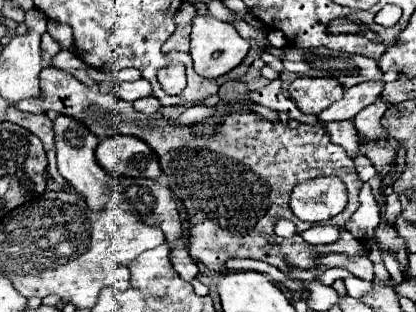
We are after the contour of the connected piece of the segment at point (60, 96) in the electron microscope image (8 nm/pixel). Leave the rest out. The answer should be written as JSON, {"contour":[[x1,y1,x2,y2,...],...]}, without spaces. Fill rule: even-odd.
{"contour":[[46,67,40,73,40,87,42,95,38,99,24,99,16,103,16,107,28,113,54,111,58,115,68,115,84,123,100,139,130,135,148,143,148,147,160,159,162,173,172,177,172,183,168,183,172,195,188,213,188,253,198,263,220,271,224,269,226,259,248,257,266,261,278,267,282,273,290,273,292,269,288,263,298,269,316,269,314,261,318,255,364,255,364,241,358,241,344,231,346,221,360,207,358,193,362,181,356,175,354,161,348,159,342,147,330,143,322,125,300,125,290,129,282,125,282,121,268,121,248,109,236,109,226,115,212,137,202,137,196,135,190,125,178,125,172,119,164,119,160,113,144,115,136,111,132,103,126,103,112,93,92,91,76,77,56,67],[326,175,338,175,346,183,348,205,340,215,326,221,328,225,340,229,338,241,320,247,304,241,302,231,310,229,314,223,294,217,288,201,294,185],[282,217,294,221,298,229,292,239,274,235,274,223]]}

